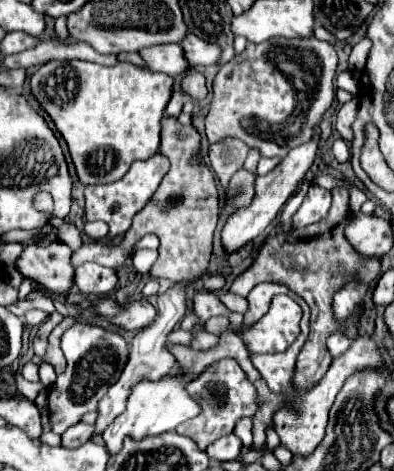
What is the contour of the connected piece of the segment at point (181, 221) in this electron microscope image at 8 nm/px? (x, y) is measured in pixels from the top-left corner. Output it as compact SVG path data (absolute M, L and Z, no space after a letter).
M165 116L161 130L161 148L159 152L171 160L171 170L163 178L157 194L151 198L149 206L141 210L135 218L131 228L125 232L125 238L119 244L109 242L89 242L83 244L73 254L73 264L79 266L83 262L97 262L101 266L121 268L127 260L127 246L139 242L145 234L157 234L160 244L159 258L151 266L150 274L159 280L171 282L187 282L195 276L201 277L204 289L210 292L220 290L226 284L226 279L207 271L209 256L211 256L211 242L213 232L217 226L217 212L219 212L219 194L213 180L213 172L205 164L193 164L193 158L201 154L201 134L193 126L179 124L177 118Z

